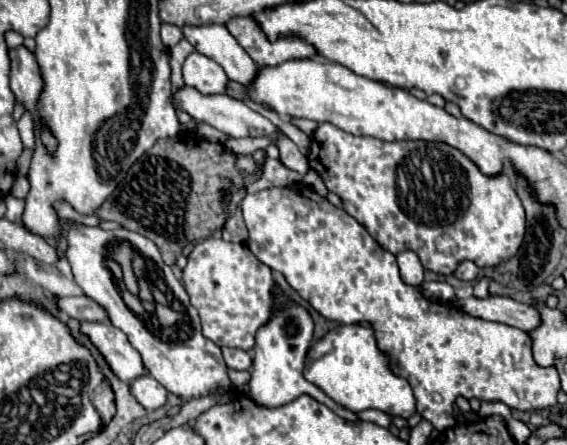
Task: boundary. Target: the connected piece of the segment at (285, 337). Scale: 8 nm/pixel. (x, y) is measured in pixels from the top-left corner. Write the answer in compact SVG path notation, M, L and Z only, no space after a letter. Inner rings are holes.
M278 284L272 288L274 294L274 310L272 316L268 320L268 324L260 326L260 330L256 332L256 344L254 344L254 366L252 366L252 378L250 378L250 392L248 396L268 408L276 408L282 404L288 404L292 400L296 400L302 394L310 394L314 400L326 404L328 408L332 408L338 416L342 416L344 420L356 422L360 420L358 414L338 406L334 400L330 400L328 396L324 396L324 392L320 388L316 388L314 384L310 384L304 376L304 360L306 360L306 352L310 348L312 342L312 330L314 330L314 320L310 316L310 312L302 306L298 306L292 298L288 298Z

